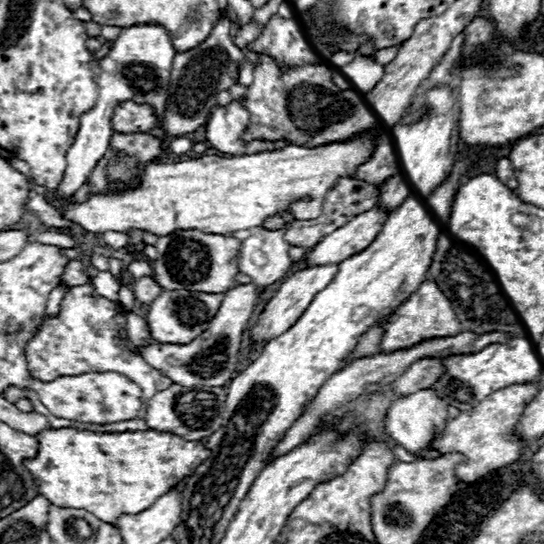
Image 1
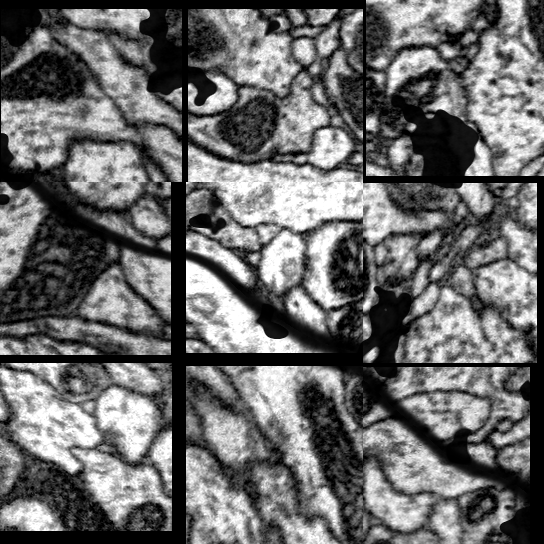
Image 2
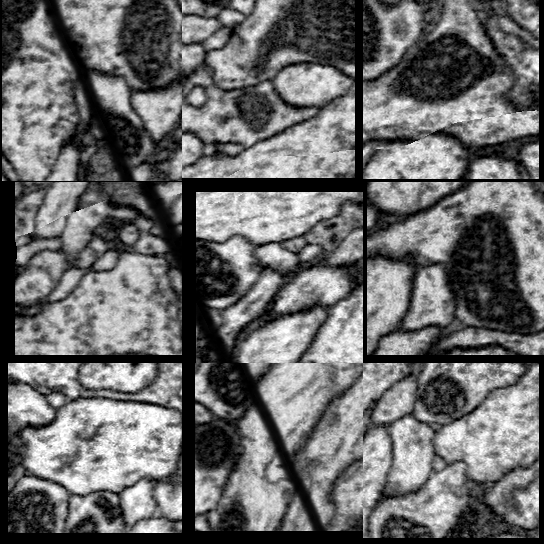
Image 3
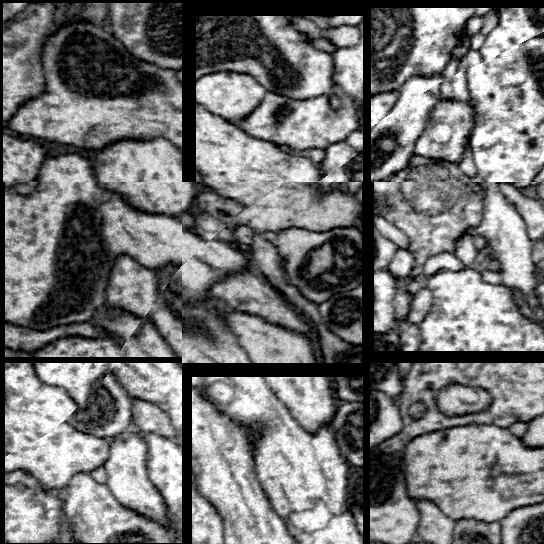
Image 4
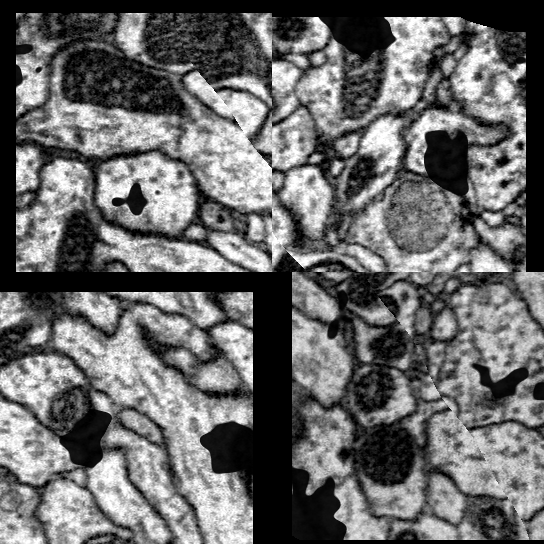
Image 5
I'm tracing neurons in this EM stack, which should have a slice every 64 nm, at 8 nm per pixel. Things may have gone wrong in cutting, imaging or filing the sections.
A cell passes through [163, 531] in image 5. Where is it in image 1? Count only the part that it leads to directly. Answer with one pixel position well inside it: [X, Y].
[416, 420]

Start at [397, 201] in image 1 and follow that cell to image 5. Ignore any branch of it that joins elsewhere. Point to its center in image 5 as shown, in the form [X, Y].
[236, 249]

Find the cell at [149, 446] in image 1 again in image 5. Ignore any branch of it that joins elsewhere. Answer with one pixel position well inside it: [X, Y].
[502, 471]

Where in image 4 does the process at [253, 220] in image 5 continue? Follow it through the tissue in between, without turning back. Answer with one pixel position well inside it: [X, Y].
[243, 235]

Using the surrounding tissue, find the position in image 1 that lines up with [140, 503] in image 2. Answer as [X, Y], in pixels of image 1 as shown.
[407, 502]

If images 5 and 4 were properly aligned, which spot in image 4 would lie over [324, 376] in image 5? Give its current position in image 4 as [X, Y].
[313, 413]

